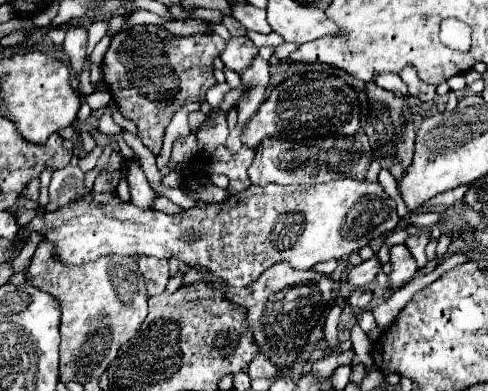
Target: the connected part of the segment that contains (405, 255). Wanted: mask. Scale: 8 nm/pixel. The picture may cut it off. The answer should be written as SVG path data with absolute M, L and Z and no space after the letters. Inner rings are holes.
M393 245L391 247L391 273L389 283L391 287L403 287L409 279L413 279L417 273L417 265L413 255L407 251L405 245Z

